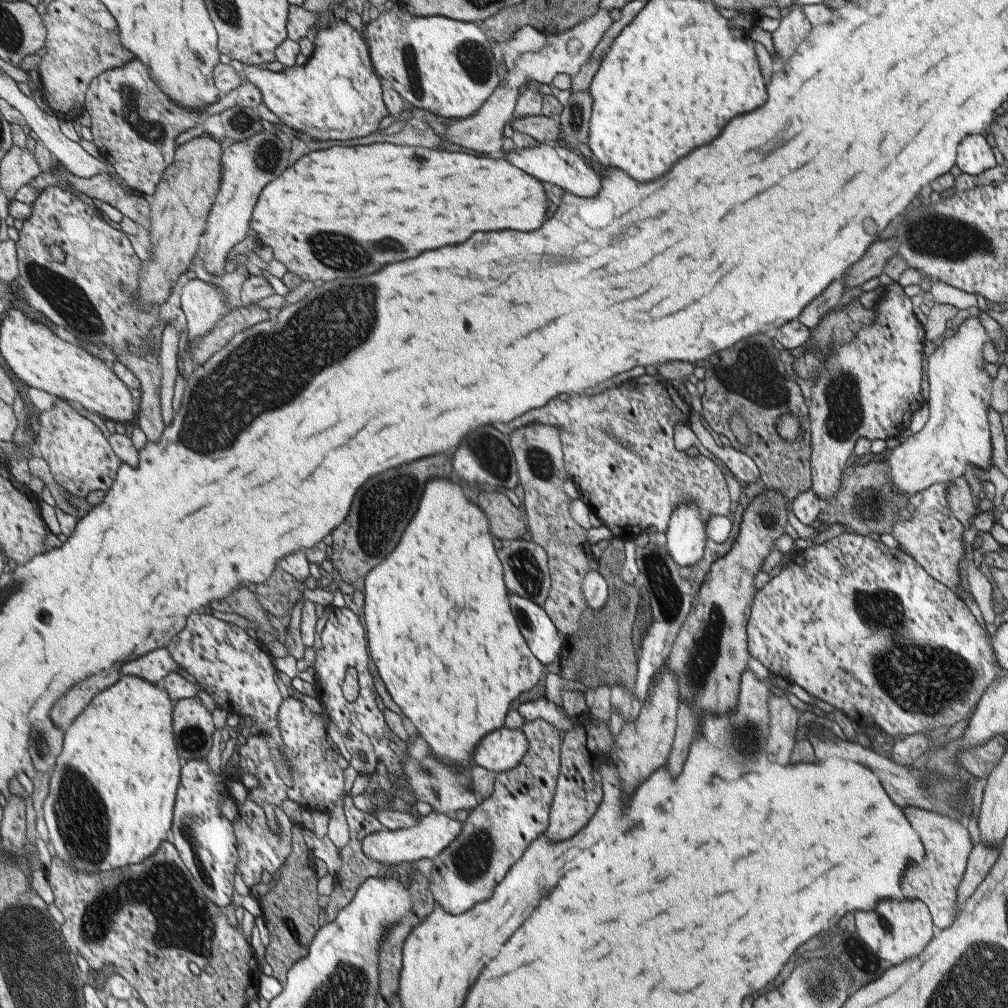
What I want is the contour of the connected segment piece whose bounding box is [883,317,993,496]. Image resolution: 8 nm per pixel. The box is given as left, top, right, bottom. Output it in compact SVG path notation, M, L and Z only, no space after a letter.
M978 317L956 322L955 329L930 355L928 363L930 399L929 419L924 427L900 445L890 449L883 462L889 466L891 492L910 496L937 483L949 483L963 476L968 466L990 469L993 446L990 444L988 413L992 378L984 370L984 344L990 342Z

